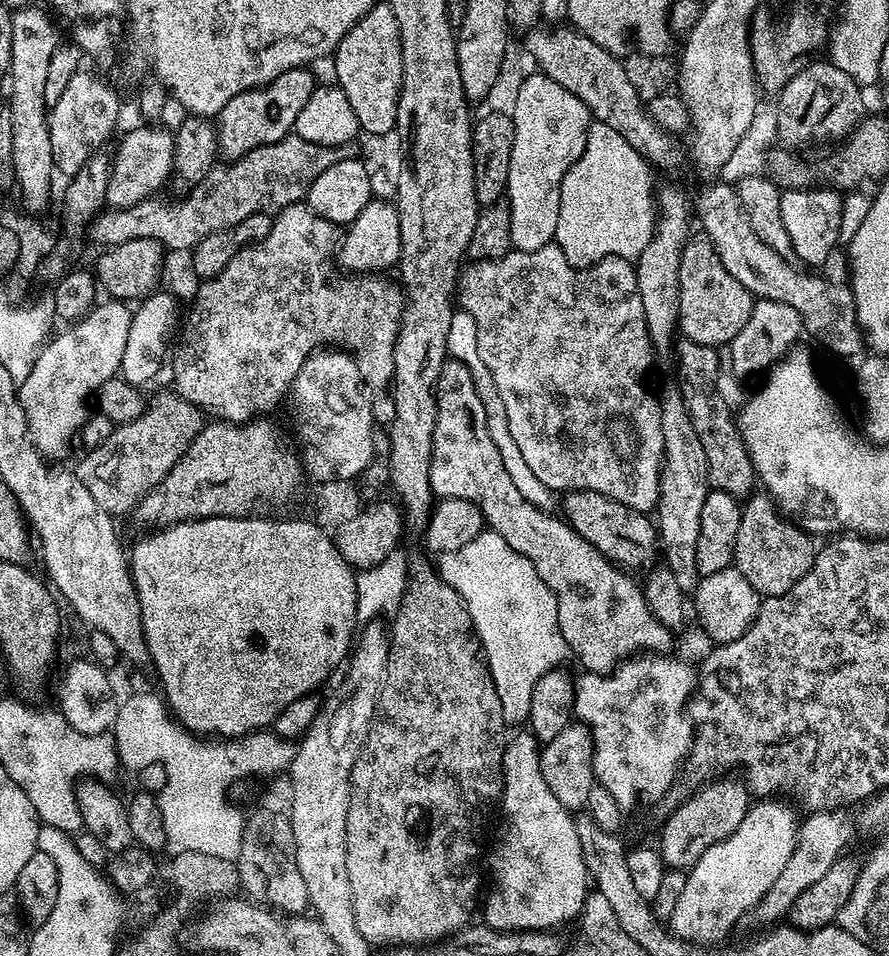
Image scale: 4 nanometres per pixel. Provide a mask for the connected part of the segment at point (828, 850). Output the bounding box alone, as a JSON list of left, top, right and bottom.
[754,810,854,926]

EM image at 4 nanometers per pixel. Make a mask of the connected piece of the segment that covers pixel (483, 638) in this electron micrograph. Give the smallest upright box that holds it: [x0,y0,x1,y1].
[438,535,569,726]

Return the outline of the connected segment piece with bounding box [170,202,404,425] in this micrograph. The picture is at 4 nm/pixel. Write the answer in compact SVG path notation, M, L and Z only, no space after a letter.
M301 202L292 204L288 208L281 208L275 213L270 234L262 238L256 244L250 244L247 248L242 249L230 262L226 262L226 270L214 278L203 281L196 292L196 297L192 300L192 309L188 312L188 321L183 321L182 332L184 328L184 341L180 345L175 345L174 351L170 356L170 368L172 364L172 384L174 392L186 402L192 403L193 406L200 409L201 412L217 421L225 424L247 424L250 420L263 417L268 414L271 408L276 408L280 404L283 396L289 395L294 378L298 370L306 363L312 353L323 349L325 346L335 346L340 350L347 350L354 354L358 361L360 371L365 377L376 380L379 376L384 378L392 375L392 347L396 341L396 335L400 329L400 318L404 315L404 294L401 285L395 279L387 280L384 274L349 274L338 267L334 259L334 248L338 240L337 225L332 224L326 218L318 215L313 208L308 207L307 203Z

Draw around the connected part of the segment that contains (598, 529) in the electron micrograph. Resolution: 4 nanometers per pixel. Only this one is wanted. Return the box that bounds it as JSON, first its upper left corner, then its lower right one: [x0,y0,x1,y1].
[562,492,658,574]

